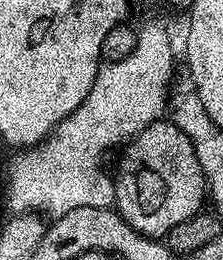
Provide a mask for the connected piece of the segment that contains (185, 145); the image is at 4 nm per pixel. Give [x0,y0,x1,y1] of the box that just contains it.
[114,122,206,237]

